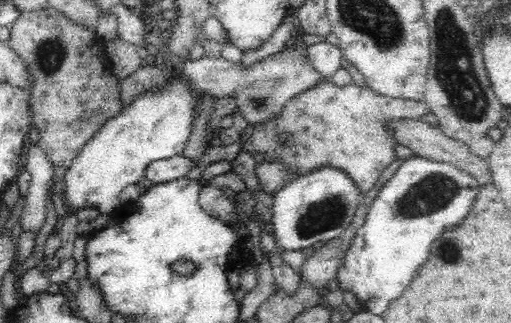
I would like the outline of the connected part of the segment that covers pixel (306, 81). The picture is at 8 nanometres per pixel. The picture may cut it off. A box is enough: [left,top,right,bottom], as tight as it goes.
[182,37,328,128]

